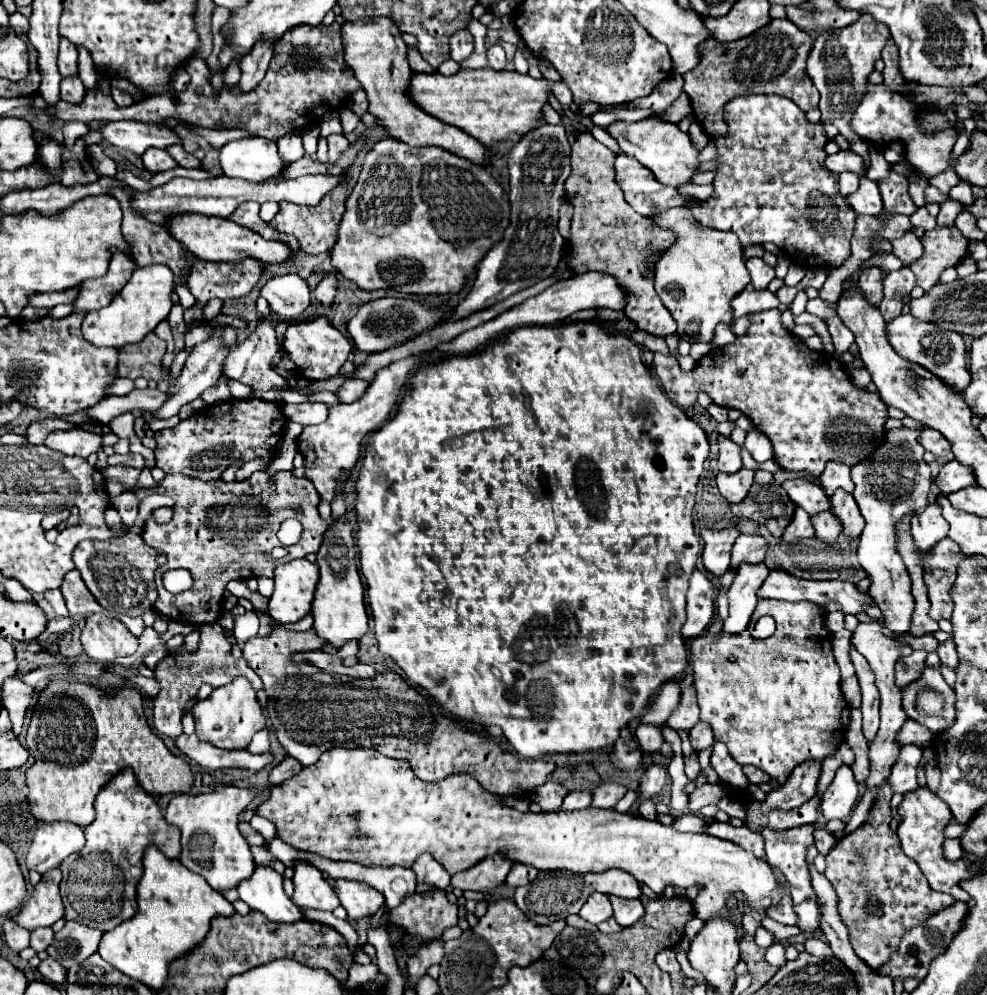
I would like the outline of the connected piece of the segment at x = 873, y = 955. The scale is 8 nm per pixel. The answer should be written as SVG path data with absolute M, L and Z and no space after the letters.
M884 781L866 823L834 845L826 855L828 867L824 871L838 893L840 917L850 929L850 943L856 955L874 969L890 961L904 933L956 903L954 897L932 891L918 863L902 851L897 833L890 829L890 799L892 789Z

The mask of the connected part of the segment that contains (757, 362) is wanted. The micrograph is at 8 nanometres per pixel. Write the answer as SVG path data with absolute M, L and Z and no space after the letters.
M768 309L754 315L754 321L746 335L738 337L732 345L712 349L706 357L702 357L692 371L682 371L678 365L678 335L668 335L664 338L668 343L670 353L662 355L656 353L656 375L662 381L664 393L680 407L694 407L696 397L704 391L716 405L732 407L742 411L746 417L752 419L754 427L768 435L774 447L776 463L786 471L806 471L808 477L818 477L826 465L826 461L834 459L846 465L854 465L866 459L874 445L878 445L878 437L882 437L884 421L888 419L886 403L880 401L878 393L868 393L866 389L856 389L850 377L844 371L844 365L836 361L826 351L812 351L808 349L802 339L794 333L786 331L780 321L778 309Z

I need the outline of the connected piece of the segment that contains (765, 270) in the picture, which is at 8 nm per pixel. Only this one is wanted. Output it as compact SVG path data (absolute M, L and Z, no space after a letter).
M758 257L748 259L748 261L746 261L746 267L748 267L750 275L752 275L752 285L754 285L756 291L766 289L768 283L774 279L774 269L768 267L768 265L766 265L762 259L758 259Z

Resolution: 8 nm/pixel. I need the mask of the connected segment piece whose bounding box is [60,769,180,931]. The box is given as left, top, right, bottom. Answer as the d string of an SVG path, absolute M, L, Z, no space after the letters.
M124 769L118 775L112 777L110 783L106 783L100 793L96 795L96 819L90 823L86 833L86 845L78 851L66 857L62 861L62 883L60 883L60 895L64 901L64 919L76 921L92 929L100 931L112 931L116 925L120 925L126 919L132 919L138 905L136 905L136 885L140 881L140 867L142 867L142 855L146 847L154 845L158 847L168 859L176 859L180 853L180 831L174 825L166 825L158 803L142 791L138 785L132 769Z

